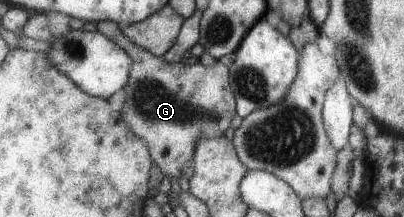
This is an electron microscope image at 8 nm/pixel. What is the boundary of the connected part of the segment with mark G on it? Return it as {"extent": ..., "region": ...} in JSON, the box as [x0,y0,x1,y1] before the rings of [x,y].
{"extent":[97,21,237,178],"region":[[[100,21],[97,30],[121,45],[133,60],[129,82],[123,88],[126,99],[122,116],[130,120],[130,128],[148,144],[154,162],[165,176],[190,178],[195,171],[193,154],[198,139],[204,135],[224,135],[236,114],[237,100],[234,100],[230,90],[229,69],[220,62],[211,67],[200,62],[195,65],[186,64],[185,61],[167,63],[163,57],[154,56],[130,40],[114,21]]]}

